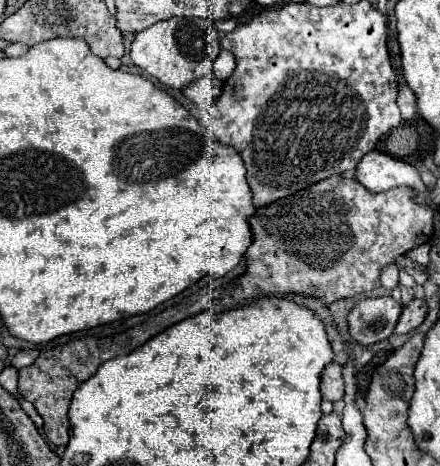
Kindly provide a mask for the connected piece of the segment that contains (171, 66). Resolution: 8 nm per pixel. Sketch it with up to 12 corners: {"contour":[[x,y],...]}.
{"contour":[[170,18],[134,36],[130,58],[182,90],[212,76],[210,20]]}

